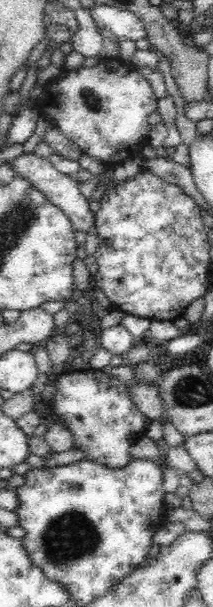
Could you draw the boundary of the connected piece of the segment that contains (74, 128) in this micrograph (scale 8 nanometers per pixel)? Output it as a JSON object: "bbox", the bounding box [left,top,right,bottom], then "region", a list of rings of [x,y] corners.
{"bbox":[31,57,158,163],"region":[[[119,57],[101,58],[93,67],[82,65],[71,69],[57,80],[43,85],[43,93],[31,102],[41,113],[42,118],[49,120],[63,132],[63,135],[77,144],[81,154],[98,160],[99,163],[123,163],[124,161],[140,156],[144,146],[149,142],[150,126],[147,123],[149,116],[157,111],[158,98],[153,94],[154,88],[135,72],[135,66],[125,63]]]}

